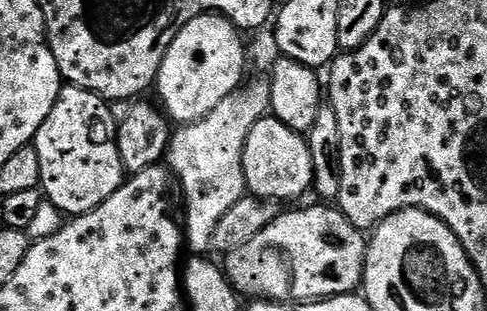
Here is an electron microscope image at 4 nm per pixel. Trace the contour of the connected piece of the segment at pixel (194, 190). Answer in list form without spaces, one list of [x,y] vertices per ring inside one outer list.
[[[251,81],[236,93],[227,95],[227,99],[223,99],[223,103],[219,103],[219,107],[215,107],[206,117],[193,121],[190,125],[181,125],[178,133],[176,130],[170,136],[167,165],[179,186],[180,196],[181,193],[185,196],[183,241],[190,254],[205,255],[210,252],[212,237],[219,221],[235,203],[247,196],[247,146],[251,127],[255,127],[255,123],[266,116],[269,109],[269,81]]]

